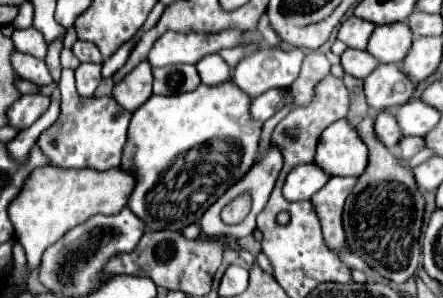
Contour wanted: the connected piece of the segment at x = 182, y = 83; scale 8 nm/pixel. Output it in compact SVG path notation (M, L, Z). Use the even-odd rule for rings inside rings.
M173 64L173 66L155 68L153 76L155 76L153 94L161 94L161 96L191 92L201 84L197 68L189 64Z

